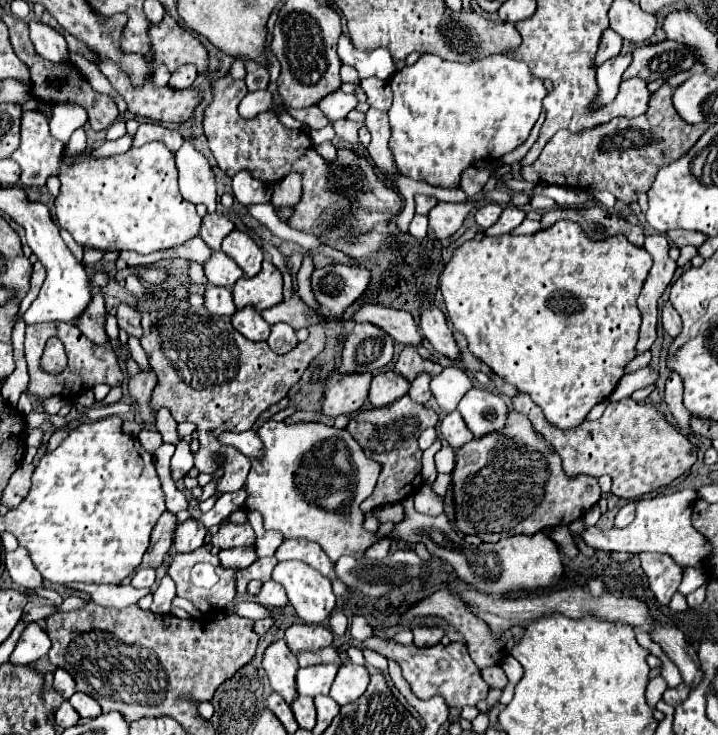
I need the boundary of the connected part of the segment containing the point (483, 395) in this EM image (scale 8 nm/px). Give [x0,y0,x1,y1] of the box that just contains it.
[457,387,509,439]

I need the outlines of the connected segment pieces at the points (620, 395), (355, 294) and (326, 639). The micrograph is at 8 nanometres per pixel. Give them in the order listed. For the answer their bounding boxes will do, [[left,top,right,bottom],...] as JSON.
[[611,366,659,401],[313,263,371,317],[285,623,333,655]]

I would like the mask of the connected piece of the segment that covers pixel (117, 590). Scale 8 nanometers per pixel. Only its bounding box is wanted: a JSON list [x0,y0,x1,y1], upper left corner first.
[69,585,149,609]

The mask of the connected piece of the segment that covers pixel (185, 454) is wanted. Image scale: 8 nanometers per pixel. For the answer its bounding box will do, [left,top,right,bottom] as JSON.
[171,441,193,479]

